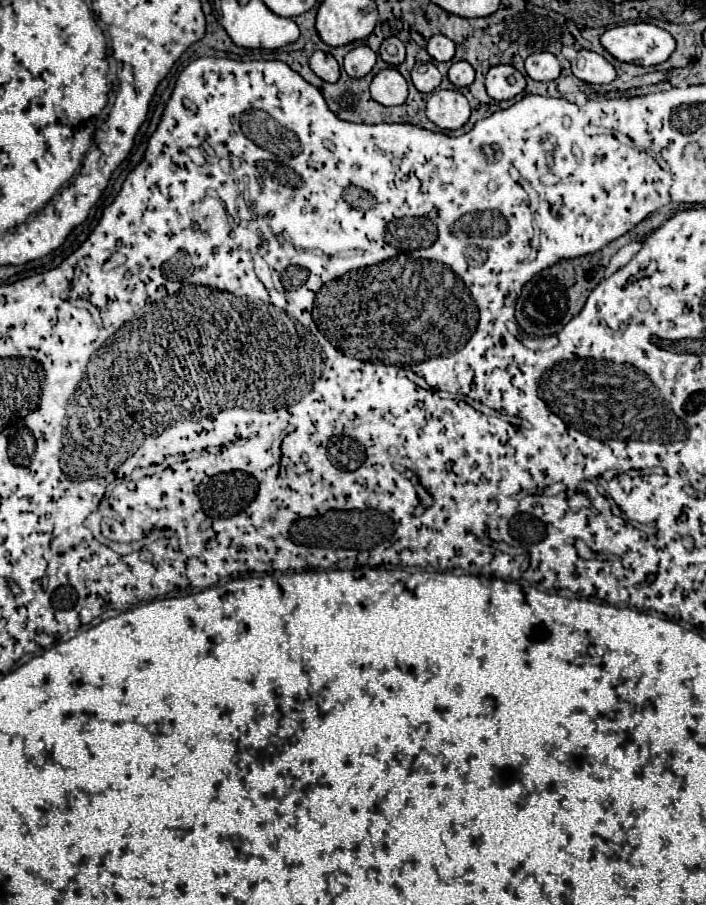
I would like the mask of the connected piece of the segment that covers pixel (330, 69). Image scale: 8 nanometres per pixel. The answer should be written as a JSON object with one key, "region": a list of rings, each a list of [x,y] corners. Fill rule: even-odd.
{"region":[[[315,51],[311,55],[309,63],[311,63],[311,71],[317,77],[321,77],[327,83],[337,83],[337,79],[339,79],[339,65],[337,65],[333,55],[323,53],[323,51]]]}

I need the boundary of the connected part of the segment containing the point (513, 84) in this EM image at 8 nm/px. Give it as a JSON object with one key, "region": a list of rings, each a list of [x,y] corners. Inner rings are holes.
{"region":[[[495,65],[487,73],[485,87],[491,99],[509,101],[525,91],[525,77],[511,65]]]}

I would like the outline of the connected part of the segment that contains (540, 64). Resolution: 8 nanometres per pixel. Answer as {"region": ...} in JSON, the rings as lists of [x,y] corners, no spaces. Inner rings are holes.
{"region":[[[539,53],[527,57],[525,71],[533,81],[551,81],[559,77],[561,65],[553,53]]]}

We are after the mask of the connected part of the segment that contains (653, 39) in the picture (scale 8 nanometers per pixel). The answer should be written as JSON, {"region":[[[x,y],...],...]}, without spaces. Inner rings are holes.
{"region":[[[651,23],[611,27],[601,35],[601,45],[619,61],[635,65],[659,65],[675,51],[675,39]]]}

